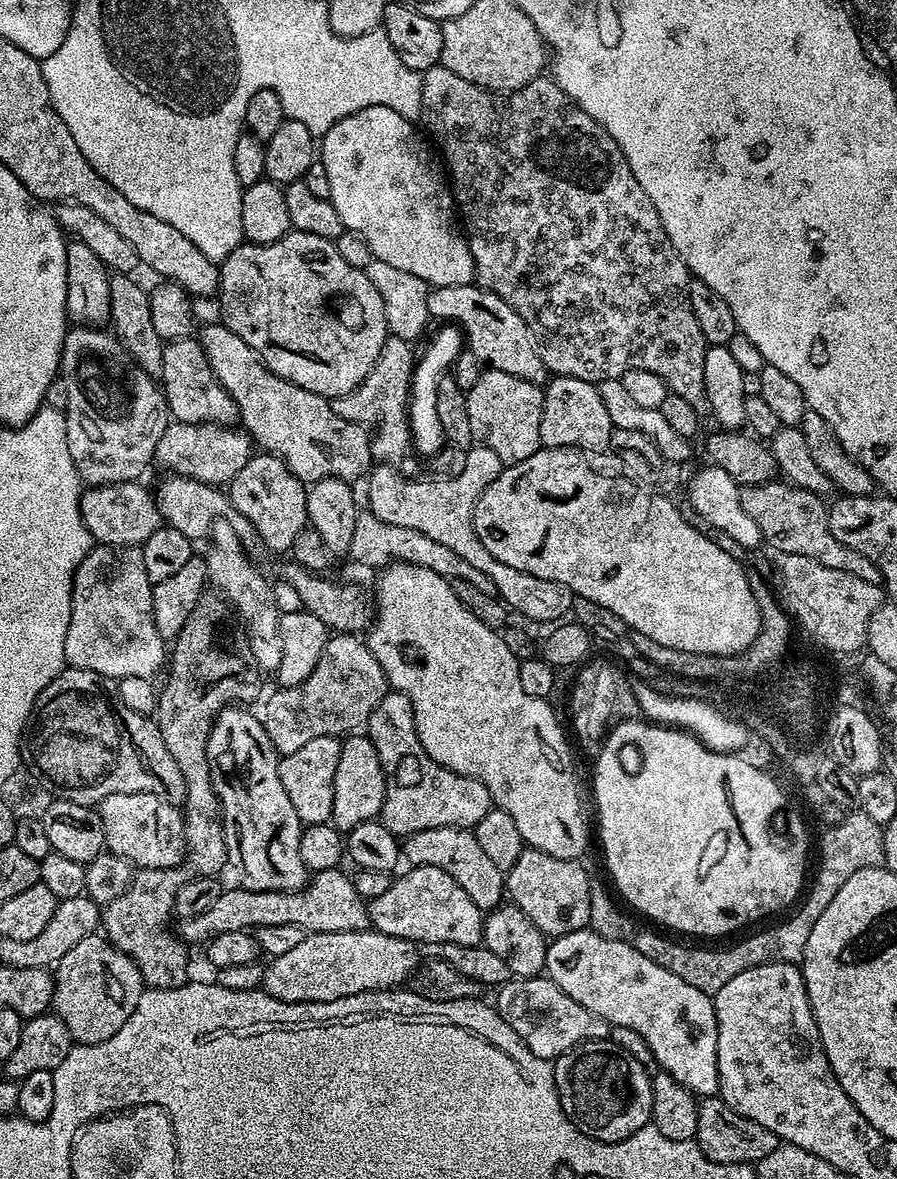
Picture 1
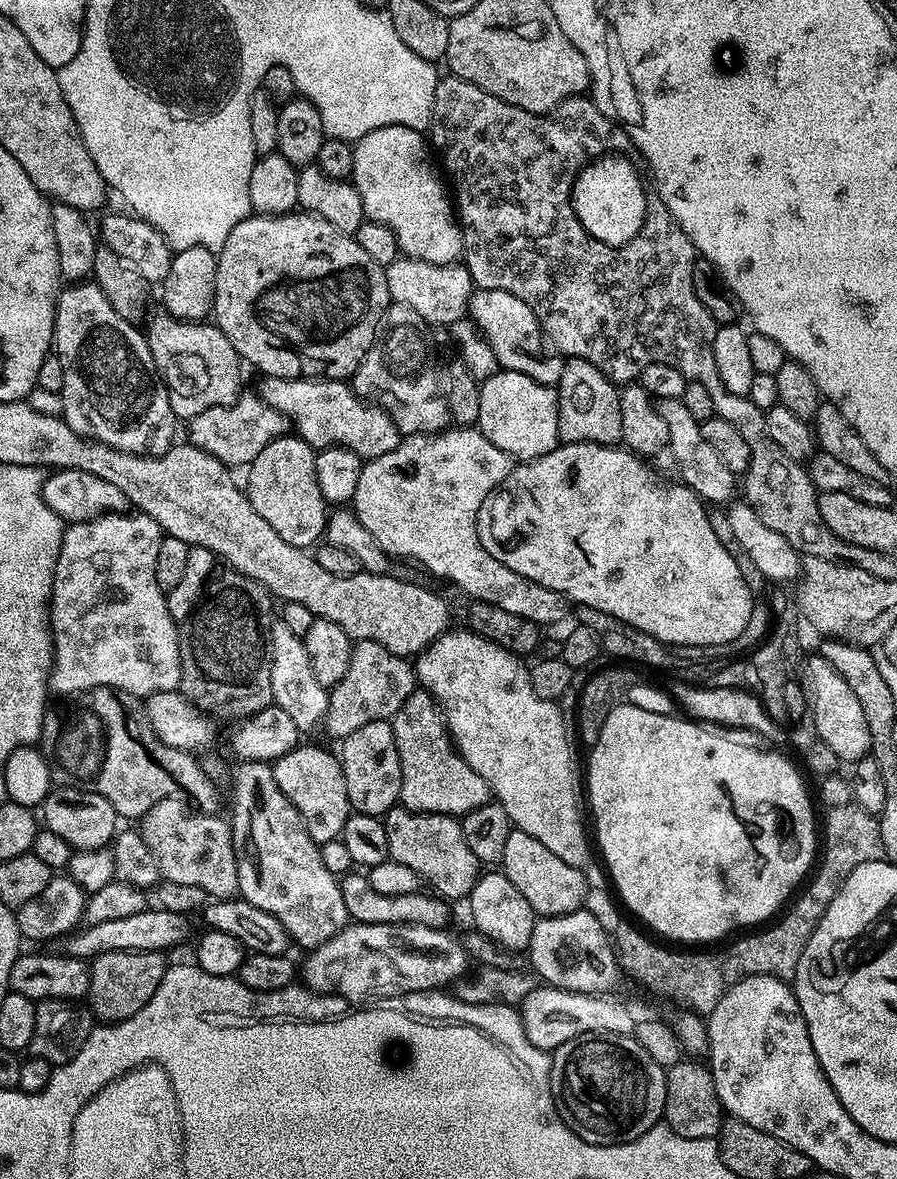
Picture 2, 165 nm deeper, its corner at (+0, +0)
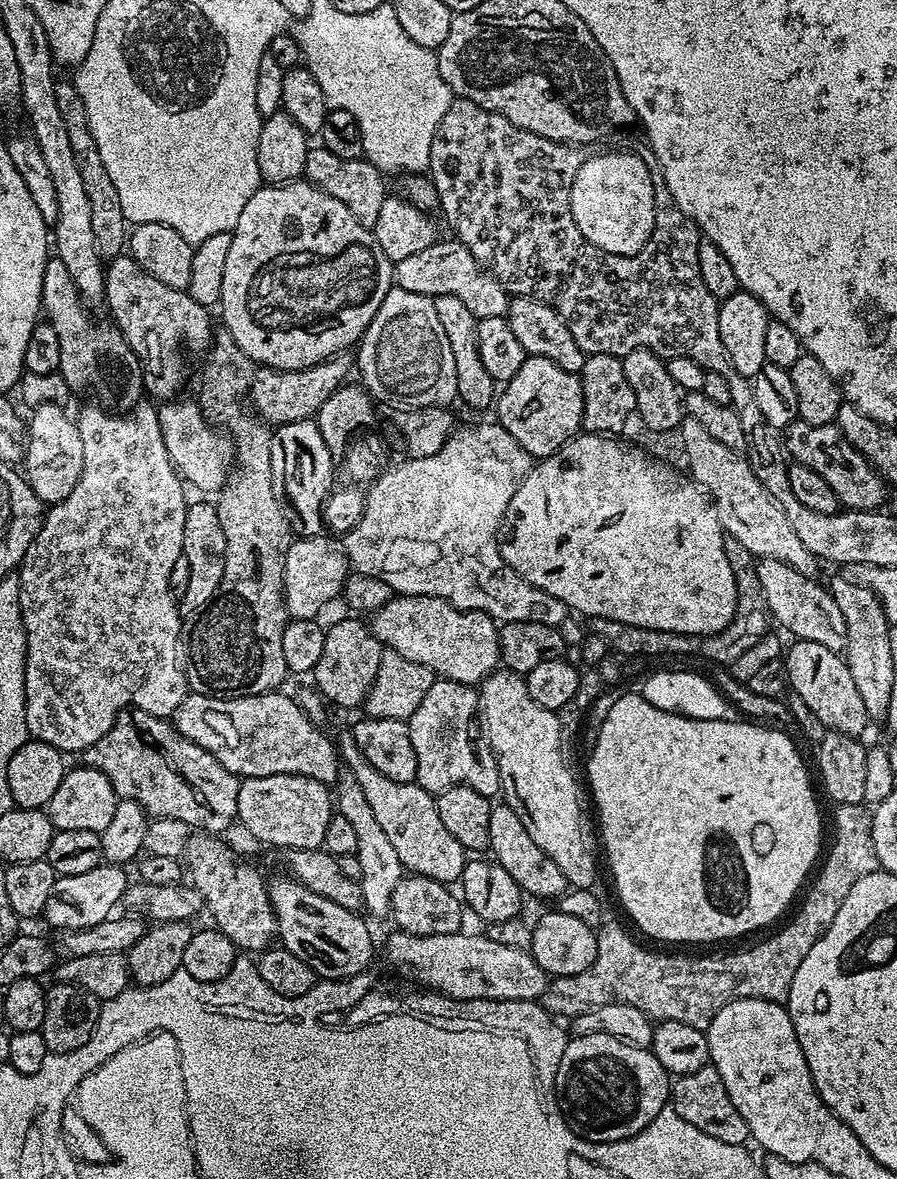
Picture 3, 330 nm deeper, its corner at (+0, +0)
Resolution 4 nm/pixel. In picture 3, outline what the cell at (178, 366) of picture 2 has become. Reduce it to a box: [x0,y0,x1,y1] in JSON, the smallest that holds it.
[104,254,214,402]

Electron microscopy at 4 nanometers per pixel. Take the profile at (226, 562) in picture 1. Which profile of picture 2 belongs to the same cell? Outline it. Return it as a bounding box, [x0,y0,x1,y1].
[270,622,329,734]

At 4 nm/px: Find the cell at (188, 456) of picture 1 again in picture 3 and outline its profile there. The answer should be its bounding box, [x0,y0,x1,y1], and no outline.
[251,352,354,426]

